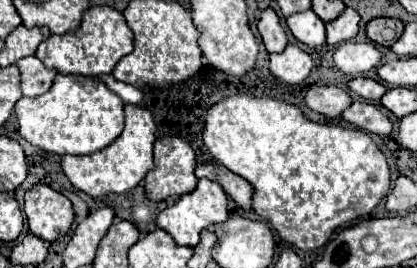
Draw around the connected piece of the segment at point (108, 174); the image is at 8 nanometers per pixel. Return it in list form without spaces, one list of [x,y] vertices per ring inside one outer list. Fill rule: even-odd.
[[[137,105],[125,107],[125,129],[123,133],[105,149],[95,151],[91,155],[75,157],[63,155],[61,169],[71,181],[71,185],[89,197],[105,197],[111,193],[125,193],[139,185],[139,181],[153,169],[153,143],[155,143],[155,123],[153,115]]]

